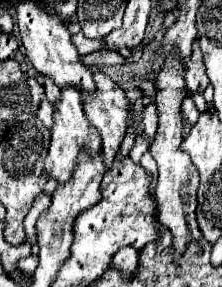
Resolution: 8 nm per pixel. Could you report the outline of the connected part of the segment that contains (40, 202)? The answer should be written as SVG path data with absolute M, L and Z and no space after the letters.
M41 192L41 194L35 198L35 202L33 202L33 206L31 206L31 212L27 214L27 238L29 238L29 242L35 240L35 220L39 218L39 214L41 214L45 208L49 208L49 204L51 204L51 194L47 194L47 192Z

